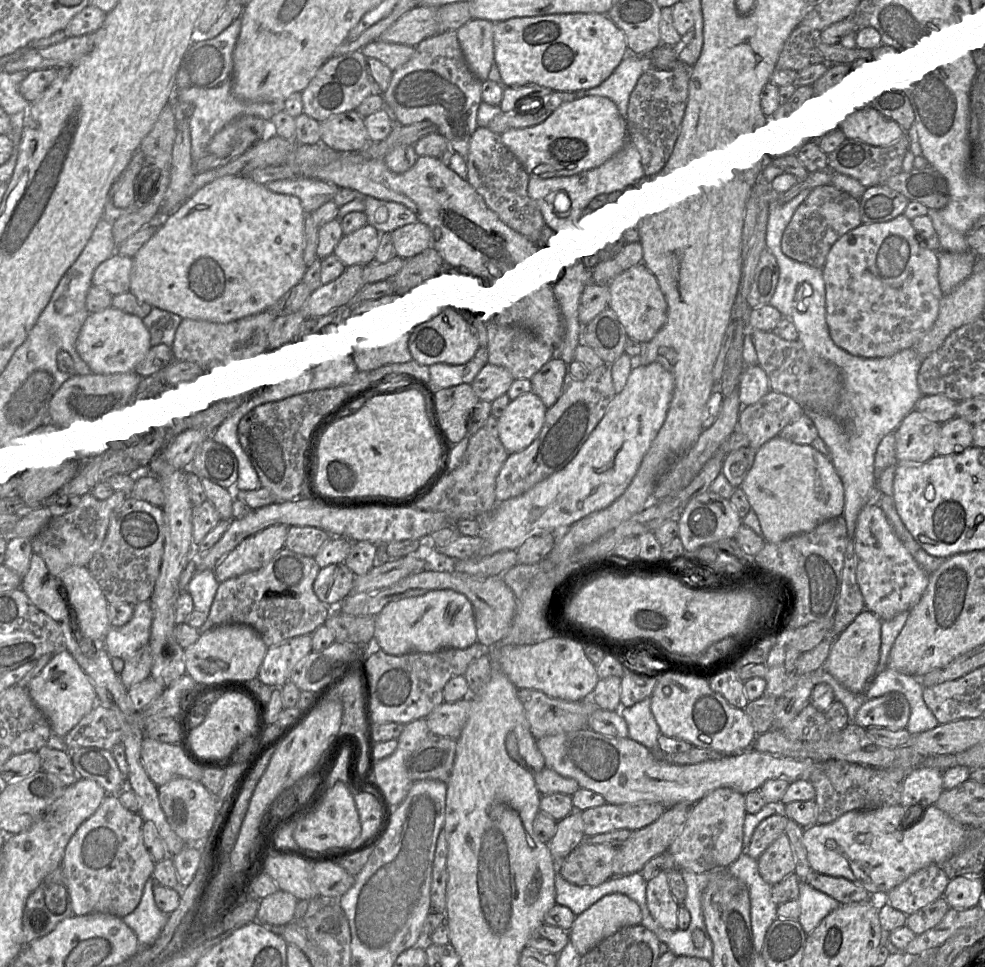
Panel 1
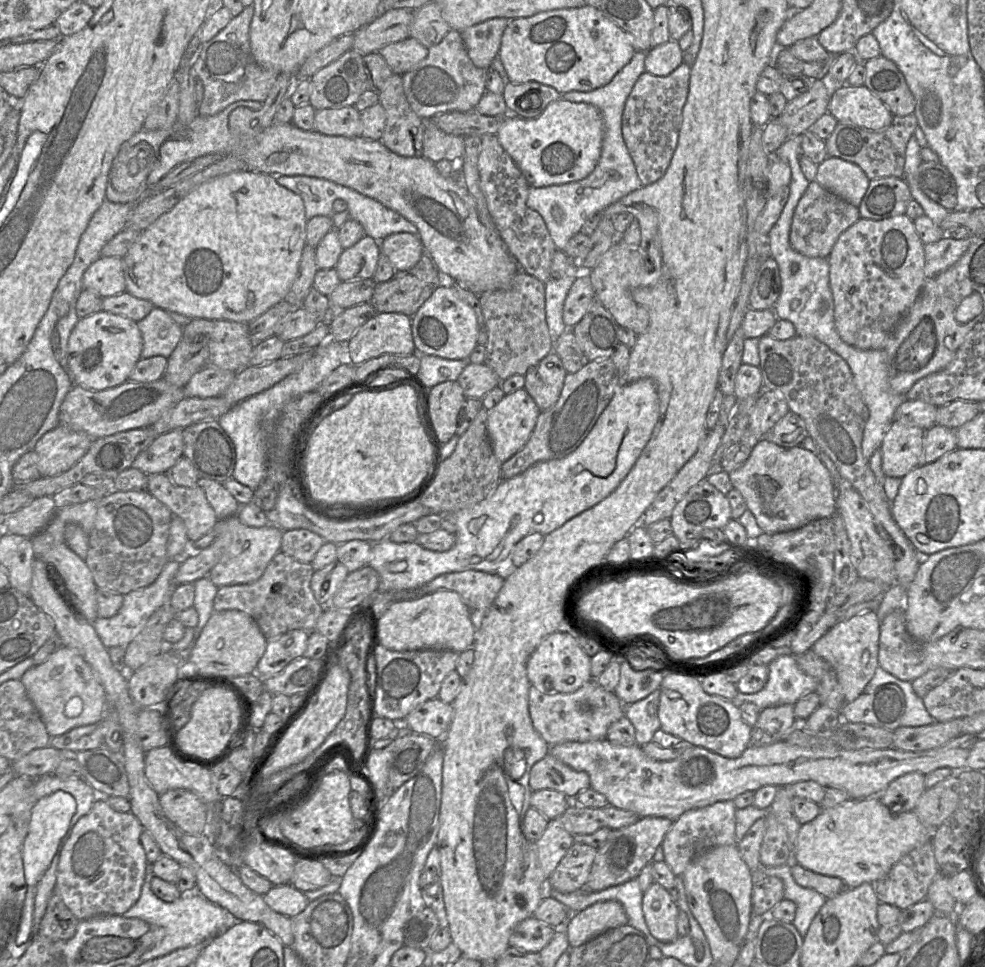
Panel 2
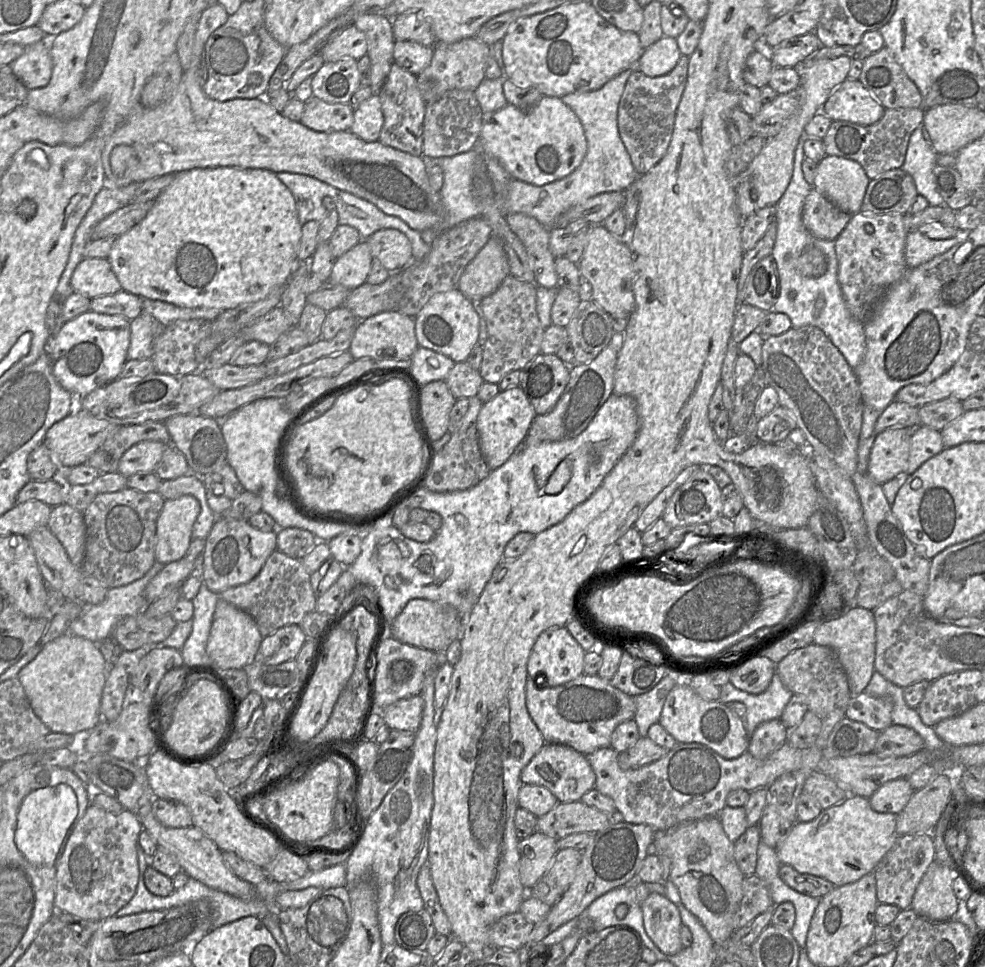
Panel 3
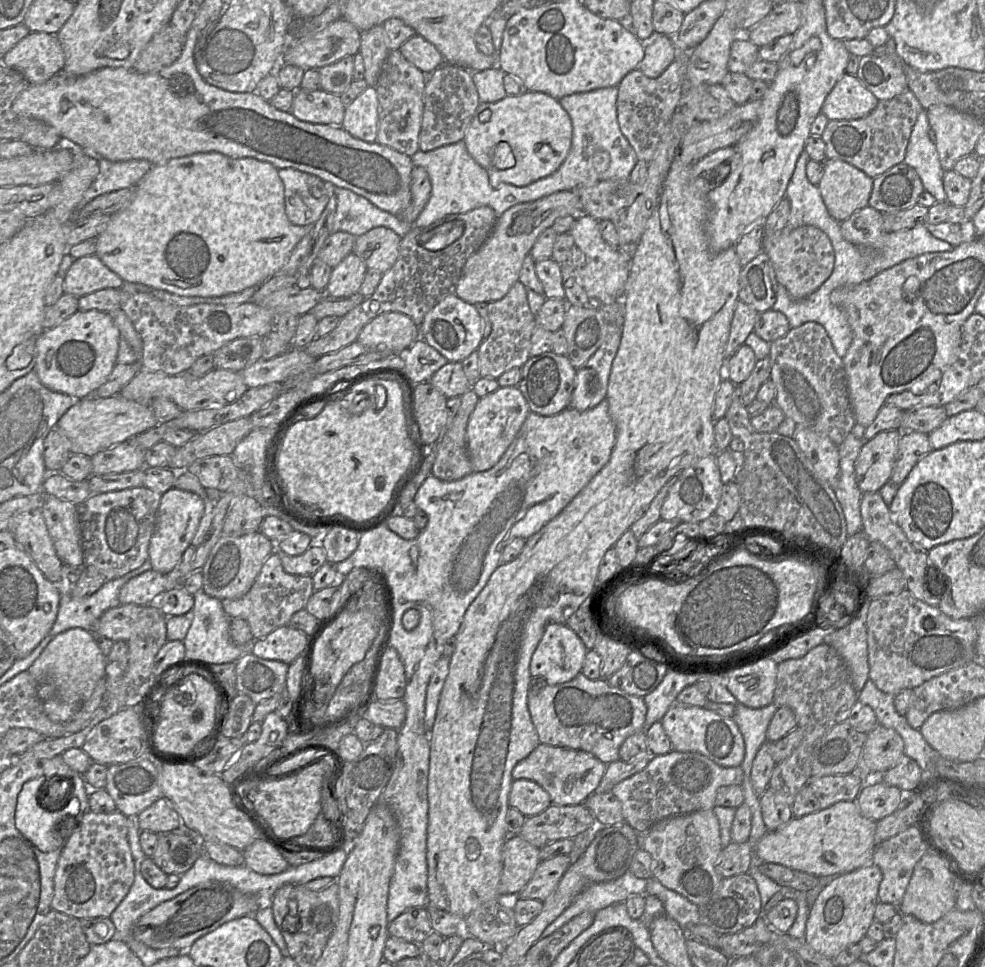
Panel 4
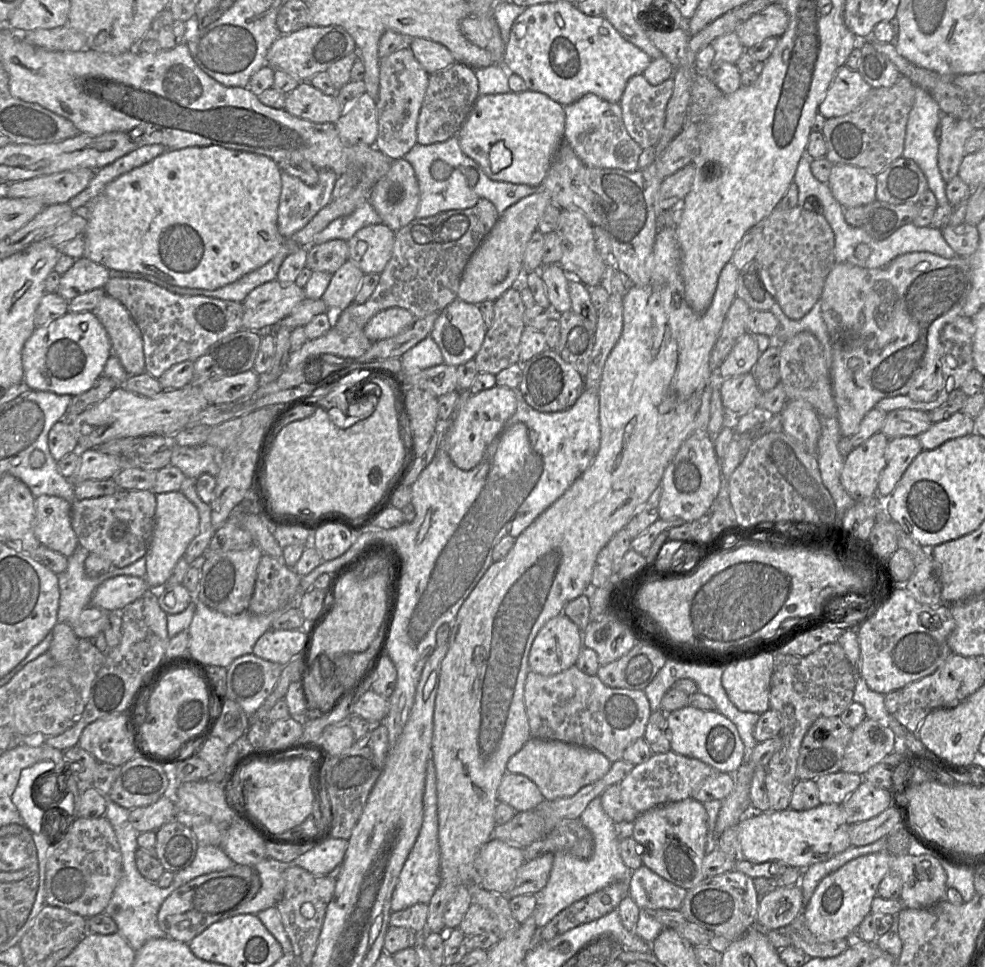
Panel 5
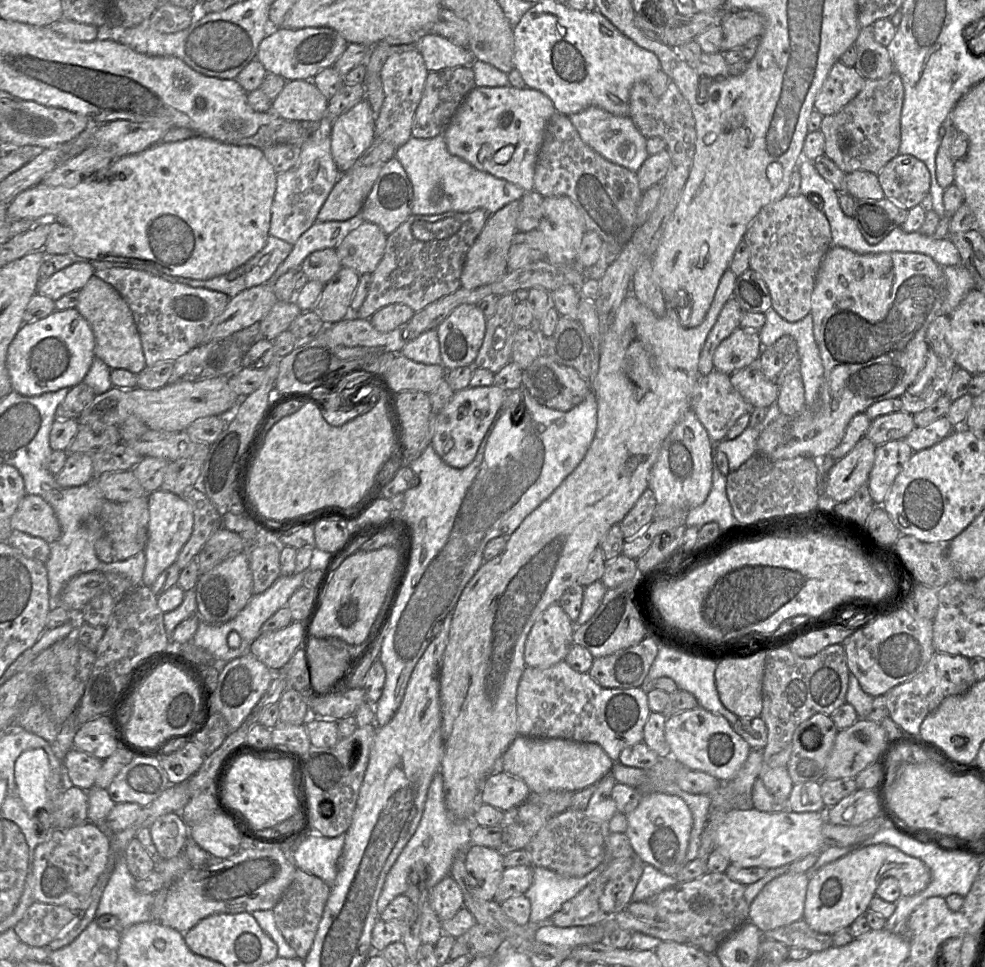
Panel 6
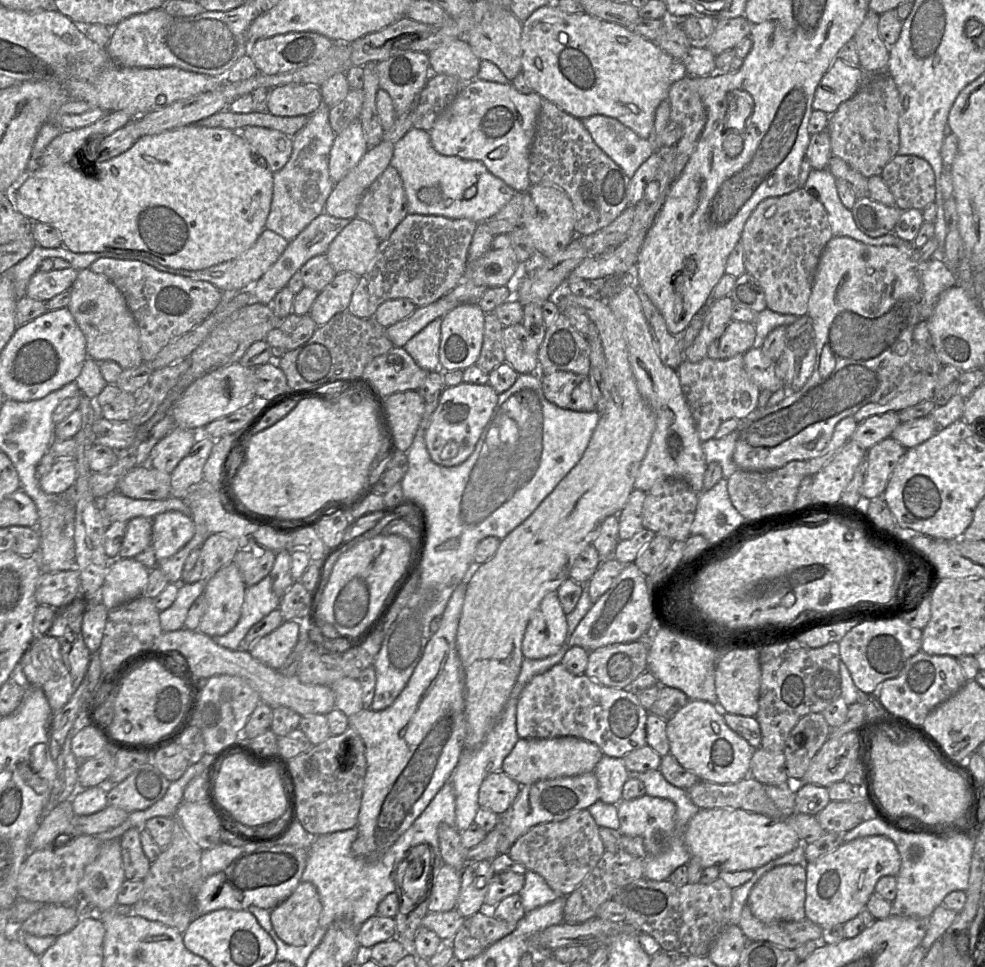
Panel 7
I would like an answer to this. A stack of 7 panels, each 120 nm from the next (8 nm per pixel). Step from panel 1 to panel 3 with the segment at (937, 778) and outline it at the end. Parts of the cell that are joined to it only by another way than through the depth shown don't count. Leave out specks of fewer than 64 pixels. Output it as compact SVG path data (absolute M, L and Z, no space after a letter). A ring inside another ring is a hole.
M906 778L890 780L884 783L869 798L871 807L880 813L900 813L909 802L914 789Z

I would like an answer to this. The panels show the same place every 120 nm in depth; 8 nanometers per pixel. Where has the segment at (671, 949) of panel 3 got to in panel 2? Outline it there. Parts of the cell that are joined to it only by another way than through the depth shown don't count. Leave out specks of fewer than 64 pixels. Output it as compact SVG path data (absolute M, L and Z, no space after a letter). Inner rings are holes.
M653 882L644 892L642 910L654 938L663 943L670 943L679 937L677 919L680 910L669 891L657 882Z

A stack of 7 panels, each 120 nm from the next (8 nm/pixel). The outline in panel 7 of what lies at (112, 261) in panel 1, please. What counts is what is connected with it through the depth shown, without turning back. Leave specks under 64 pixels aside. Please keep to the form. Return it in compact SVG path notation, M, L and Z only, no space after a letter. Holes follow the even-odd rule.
M72 267L63 270L54 268L49 272L38 270L27 285L26 296L42 302L48 302L56 295L70 290L78 272L79 270Z

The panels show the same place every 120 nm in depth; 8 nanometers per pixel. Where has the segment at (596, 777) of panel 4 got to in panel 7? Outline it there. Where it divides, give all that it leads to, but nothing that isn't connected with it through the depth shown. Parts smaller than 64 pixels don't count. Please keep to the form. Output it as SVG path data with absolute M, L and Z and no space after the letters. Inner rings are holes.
M574 736L519 738L504 759L501 770L523 786L540 780L593 772L602 756L603 752L596 744Z

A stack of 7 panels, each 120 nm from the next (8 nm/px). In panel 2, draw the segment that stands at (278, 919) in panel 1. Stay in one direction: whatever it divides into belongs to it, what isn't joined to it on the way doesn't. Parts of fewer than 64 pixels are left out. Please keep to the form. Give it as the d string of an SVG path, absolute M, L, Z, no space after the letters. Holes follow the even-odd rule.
M291 884L273 885L263 899L273 911L287 917L298 915L308 904L304 893Z

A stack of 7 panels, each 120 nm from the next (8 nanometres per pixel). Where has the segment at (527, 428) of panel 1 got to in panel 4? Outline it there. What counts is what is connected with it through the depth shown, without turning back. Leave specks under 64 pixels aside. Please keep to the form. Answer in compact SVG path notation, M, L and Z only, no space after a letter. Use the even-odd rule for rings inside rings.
M518 386L499 387L479 399L466 428L468 457L473 472L489 470L498 463L530 412L529 405Z

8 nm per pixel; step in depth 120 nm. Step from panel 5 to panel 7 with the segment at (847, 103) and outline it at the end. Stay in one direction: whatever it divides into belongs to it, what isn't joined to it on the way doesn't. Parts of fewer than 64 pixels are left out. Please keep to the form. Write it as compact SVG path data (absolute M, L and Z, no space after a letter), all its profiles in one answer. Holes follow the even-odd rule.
M837 57L816 88L813 110L823 111L830 116L859 90L866 75L859 65L847 64Z

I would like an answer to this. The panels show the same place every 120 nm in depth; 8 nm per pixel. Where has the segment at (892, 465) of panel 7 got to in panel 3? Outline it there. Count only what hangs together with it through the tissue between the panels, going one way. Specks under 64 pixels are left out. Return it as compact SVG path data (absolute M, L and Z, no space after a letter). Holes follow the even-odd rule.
M919 425L911 432L910 452L905 475L914 473L924 462L944 449L940 431Z

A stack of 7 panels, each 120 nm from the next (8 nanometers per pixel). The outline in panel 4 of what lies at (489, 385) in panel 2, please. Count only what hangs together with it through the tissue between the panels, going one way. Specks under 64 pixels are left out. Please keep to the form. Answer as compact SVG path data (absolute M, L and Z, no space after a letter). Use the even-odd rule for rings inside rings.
M449 362L433 374L429 382L447 398L461 397L472 389L461 362Z

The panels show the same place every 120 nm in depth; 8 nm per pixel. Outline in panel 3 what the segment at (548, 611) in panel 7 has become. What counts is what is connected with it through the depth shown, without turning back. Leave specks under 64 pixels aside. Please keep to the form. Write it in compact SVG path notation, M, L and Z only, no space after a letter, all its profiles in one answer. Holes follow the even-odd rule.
M553 627L542 632L530 653L527 663L527 673L529 677L538 678L538 685L542 685L540 678L545 681L544 687L556 687L572 681L584 674L585 651L574 639L566 627Z

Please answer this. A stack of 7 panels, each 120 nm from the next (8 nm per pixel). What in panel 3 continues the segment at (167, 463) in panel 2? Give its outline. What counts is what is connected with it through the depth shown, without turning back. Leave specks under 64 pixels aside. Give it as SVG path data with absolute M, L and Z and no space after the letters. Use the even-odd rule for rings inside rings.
M145 440L132 445L121 457L118 472L129 477L138 472L155 472L168 445L161 441Z

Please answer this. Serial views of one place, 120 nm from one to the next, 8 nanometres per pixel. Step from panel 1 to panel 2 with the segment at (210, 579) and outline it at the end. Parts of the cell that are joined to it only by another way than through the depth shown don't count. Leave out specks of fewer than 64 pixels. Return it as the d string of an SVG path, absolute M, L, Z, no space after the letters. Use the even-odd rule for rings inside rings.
M208 576L200 578L194 582L195 586L195 596L193 608L196 609L198 613L198 624L194 628L194 637L190 646L183 652L172 652L178 653L181 658L181 661L184 659L185 662L189 661L189 653L191 651L192 646L198 639L201 631L207 624L211 615L214 612L213 604L214 598L217 594L218 587L214 585L214 583L210 580Z

